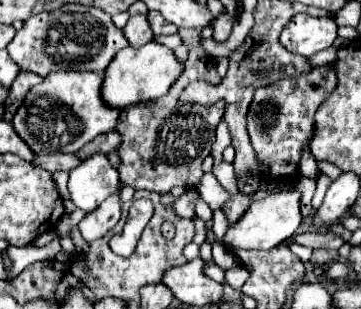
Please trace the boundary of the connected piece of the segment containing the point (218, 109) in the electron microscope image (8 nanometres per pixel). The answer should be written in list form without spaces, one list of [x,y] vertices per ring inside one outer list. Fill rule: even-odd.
[[[179,31],[179,33],[183,37],[183,43],[189,47],[189,59],[185,63],[183,77],[175,83],[175,87],[171,87],[169,95],[165,95],[163,99],[121,109],[117,131],[123,135],[123,143],[119,145],[117,151],[121,157],[117,171],[121,175],[121,181],[125,185],[131,185],[133,189],[151,189],[155,193],[165,193],[171,191],[171,187],[175,185],[183,185],[187,189],[197,187],[203,177],[201,163],[211,151],[215,129],[225,111],[223,103],[215,103],[209,109],[201,105],[179,103],[179,93],[191,81],[205,79],[213,85],[221,83],[213,57],[209,57],[203,49],[199,49],[199,39],[201,39],[199,31]]]

